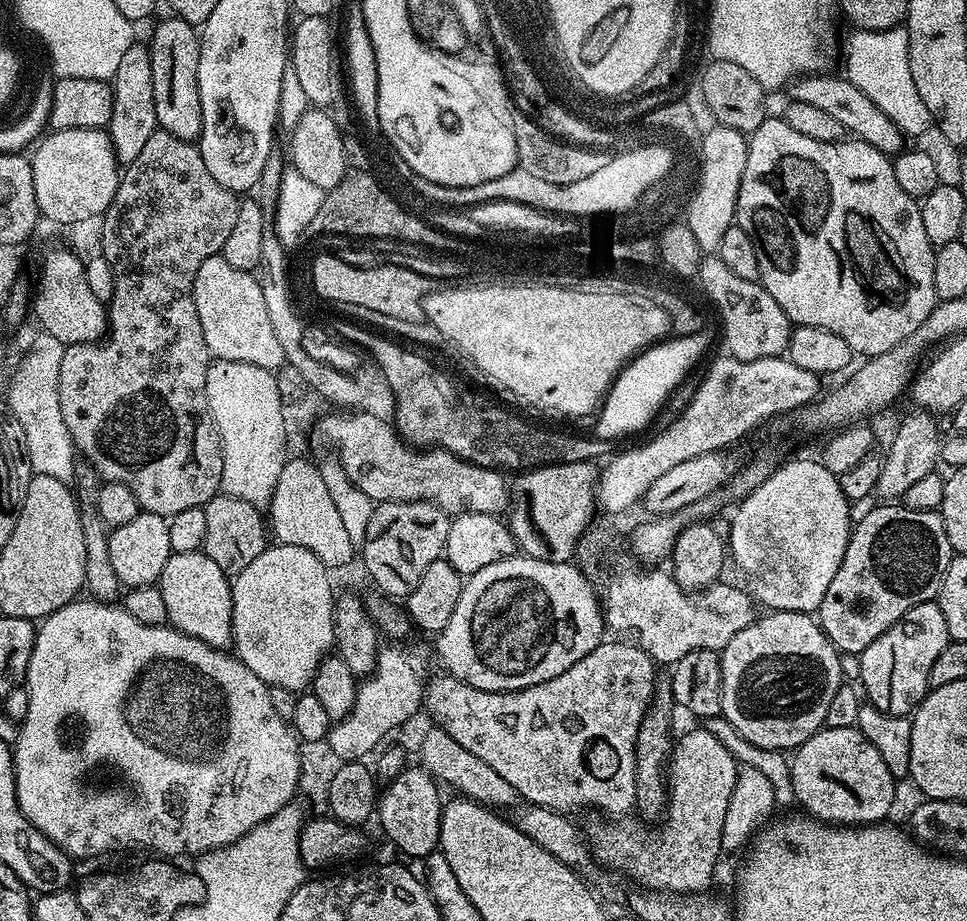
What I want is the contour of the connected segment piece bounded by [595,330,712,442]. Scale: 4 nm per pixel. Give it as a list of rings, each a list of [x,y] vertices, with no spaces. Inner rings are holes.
[[[708,330],[668,338],[644,349],[635,360],[625,364],[624,371],[608,389],[608,395],[604,397],[602,407],[595,417],[595,435],[605,442],[611,442],[619,436],[642,431],[659,414],[660,408],[662,412],[676,387],[695,369],[692,367],[703,358],[711,340]]]

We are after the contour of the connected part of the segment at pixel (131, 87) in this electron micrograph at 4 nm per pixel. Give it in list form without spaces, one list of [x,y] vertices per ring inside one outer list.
[[[133,42],[122,54],[122,62],[112,77],[112,113],[106,129],[112,140],[112,152],[117,161],[126,166],[138,158],[142,146],[150,139],[150,134],[158,130],[154,114],[154,82],[150,78],[150,54],[147,47],[140,42]]]

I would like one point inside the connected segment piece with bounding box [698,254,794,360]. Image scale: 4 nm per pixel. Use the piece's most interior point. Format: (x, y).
(755, 326)

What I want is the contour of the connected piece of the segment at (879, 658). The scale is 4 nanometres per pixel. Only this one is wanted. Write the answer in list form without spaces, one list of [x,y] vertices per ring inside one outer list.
[[[929,602],[914,606],[899,622],[890,626],[890,630],[886,630],[878,638],[874,638],[874,642],[870,642],[870,646],[866,646],[866,650],[859,653],[860,680],[864,683],[862,692],[867,703],[874,705],[886,714],[895,716],[908,716],[915,712],[916,707],[924,701],[924,697],[930,691],[928,686],[930,666],[934,666],[938,654],[942,654],[942,650],[949,642],[946,618],[942,614],[939,603]]]

